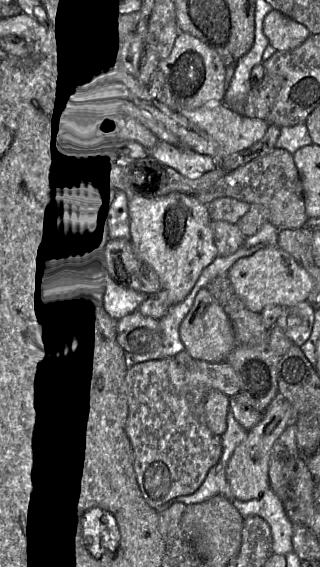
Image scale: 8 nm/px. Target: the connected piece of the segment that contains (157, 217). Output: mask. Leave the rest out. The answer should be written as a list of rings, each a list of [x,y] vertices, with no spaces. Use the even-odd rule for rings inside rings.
[[[120,162],[110,171],[95,173],[95,182],[99,184],[99,191],[103,191],[104,185],[118,185],[124,191],[125,201],[132,210],[129,241],[136,255],[157,273],[170,304],[181,303],[195,286],[204,268],[218,257],[211,228],[213,220],[207,205],[193,195],[171,192],[148,196],[134,192],[128,182],[128,175],[134,171],[132,168],[132,163]]]

